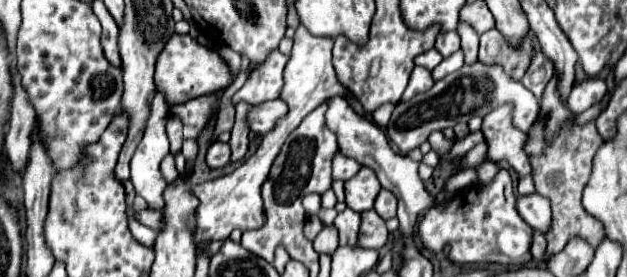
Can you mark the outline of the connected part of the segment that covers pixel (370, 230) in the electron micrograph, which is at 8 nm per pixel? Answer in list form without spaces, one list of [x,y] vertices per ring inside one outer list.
[[[375,210],[361,212],[361,226],[359,226],[359,236],[357,236],[359,246],[381,250],[387,244],[387,236],[389,232],[385,228],[385,220],[379,218]]]

